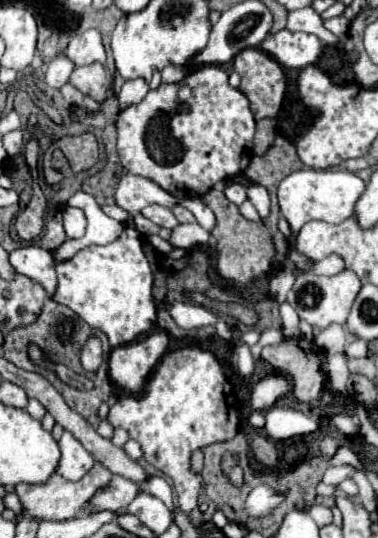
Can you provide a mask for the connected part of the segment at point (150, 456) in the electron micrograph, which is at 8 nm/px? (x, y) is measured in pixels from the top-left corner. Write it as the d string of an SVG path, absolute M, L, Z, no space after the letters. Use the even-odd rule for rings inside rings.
M182 347L182 349L176 349L176 351L162 355L162 359L158 361L154 371L150 373L150 377L148 377L148 381L140 393L118 395L118 399L110 407L106 421L112 427L126 429L130 433L130 437L142 445L144 459L148 463L152 463L156 469L160 469L172 477L176 493L178 493L180 509L188 515L192 509L198 507L198 491L202 487L202 477L190 471L192 451L200 449L200 447L208 447L210 443L232 439L238 433L240 415L238 415L236 399L232 393L232 385L224 377L216 357L210 351L204 351L200 347Z

